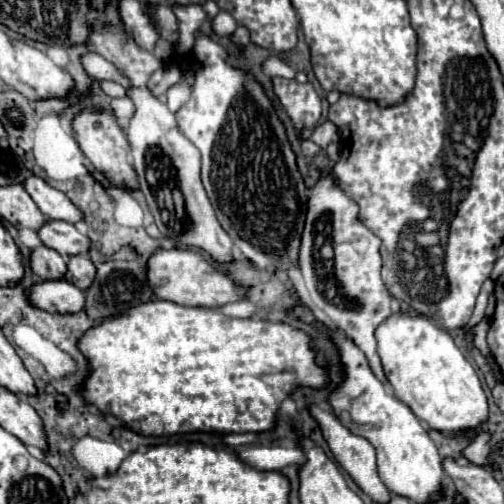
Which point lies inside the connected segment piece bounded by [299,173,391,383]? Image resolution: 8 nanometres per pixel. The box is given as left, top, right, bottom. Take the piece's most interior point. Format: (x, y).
(339, 257)

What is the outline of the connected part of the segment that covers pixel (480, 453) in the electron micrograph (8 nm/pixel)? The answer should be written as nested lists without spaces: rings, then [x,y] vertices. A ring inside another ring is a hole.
[[[479,433],[479,435],[475,437],[475,441],[463,451],[463,455],[465,455],[469,461],[477,463],[477,465],[485,465],[487,459],[491,457],[491,453],[493,453],[493,447],[489,445],[489,441],[491,441],[491,435],[489,435],[489,433]]]

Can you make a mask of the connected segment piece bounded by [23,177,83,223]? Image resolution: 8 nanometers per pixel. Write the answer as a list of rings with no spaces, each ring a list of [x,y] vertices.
[[[29,177],[29,179],[25,179],[23,185],[27,187],[27,193],[35,201],[35,205],[49,219],[61,219],[61,221],[69,221],[69,223],[83,221],[83,211],[77,205],[73,205],[71,199],[63,191],[51,187],[41,177]]]

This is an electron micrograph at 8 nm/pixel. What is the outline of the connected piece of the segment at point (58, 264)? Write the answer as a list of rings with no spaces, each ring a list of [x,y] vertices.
[[[39,247],[31,253],[31,269],[43,281],[57,281],[67,273],[67,259],[63,259],[55,249]]]

